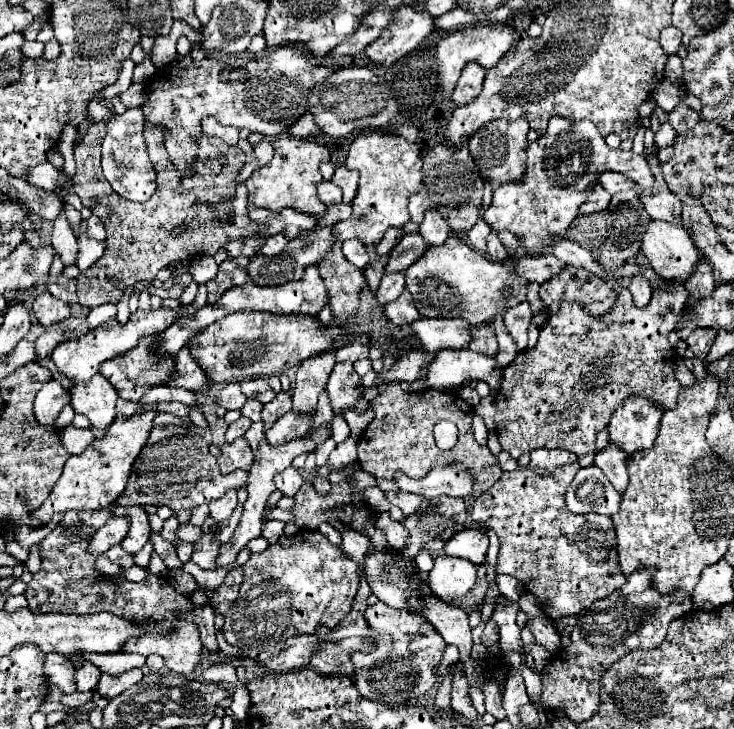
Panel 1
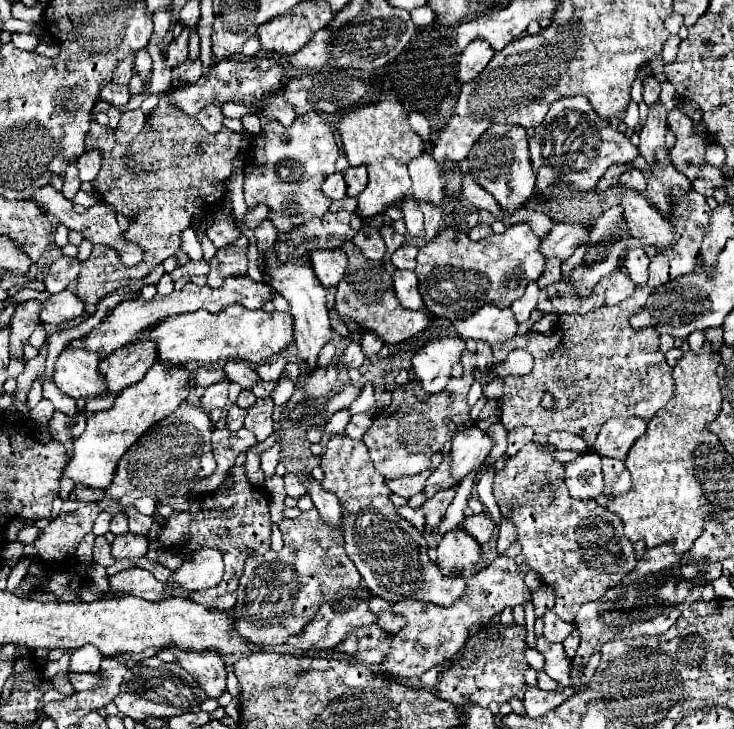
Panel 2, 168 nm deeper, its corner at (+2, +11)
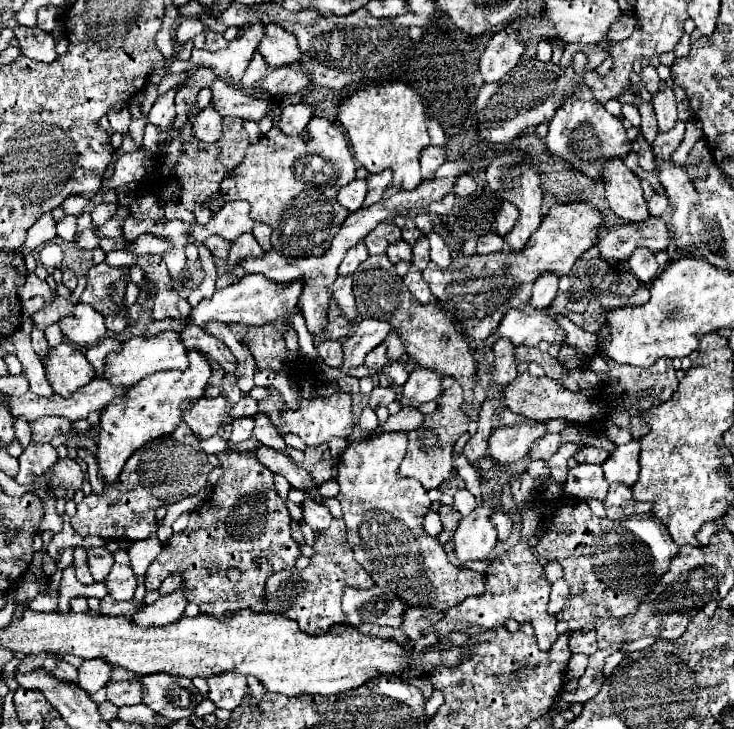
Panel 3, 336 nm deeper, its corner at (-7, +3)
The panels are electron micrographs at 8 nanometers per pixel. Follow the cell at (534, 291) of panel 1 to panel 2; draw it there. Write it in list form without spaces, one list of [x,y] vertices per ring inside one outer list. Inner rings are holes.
[[[558,258],[548,259],[544,273],[536,281],[541,289],[560,280],[562,276],[561,264],[562,261]]]

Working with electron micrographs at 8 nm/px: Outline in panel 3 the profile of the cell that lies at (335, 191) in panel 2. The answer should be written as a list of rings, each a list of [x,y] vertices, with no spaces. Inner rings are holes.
[[[353,180],[351,184],[347,184],[347,186],[343,186],[339,190],[337,200],[349,212],[355,212],[355,210],[359,210],[363,206],[365,194],[367,194],[367,180]]]

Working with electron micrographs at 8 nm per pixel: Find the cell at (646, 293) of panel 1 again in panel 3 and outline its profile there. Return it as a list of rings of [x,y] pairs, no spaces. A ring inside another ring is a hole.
[[[637,248],[629,256],[629,268],[637,276],[641,284],[651,284],[659,272],[659,266],[655,262],[655,254],[649,248]]]

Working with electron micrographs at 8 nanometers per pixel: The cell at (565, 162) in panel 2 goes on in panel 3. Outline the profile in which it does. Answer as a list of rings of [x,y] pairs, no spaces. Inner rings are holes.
[[[569,96],[561,108],[557,108],[553,120],[549,122],[549,134],[547,134],[549,150],[553,156],[563,158],[573,164],[573,168],[581,172],[591,172],[589,176],[601,178],[601,170],[605,160],[619,156],[623,158],[631,144],[625,138],[625,128],[621,120],[617,120],[613,114],[609,114],[603,104],[599,104],[595,98],[579,98]]]

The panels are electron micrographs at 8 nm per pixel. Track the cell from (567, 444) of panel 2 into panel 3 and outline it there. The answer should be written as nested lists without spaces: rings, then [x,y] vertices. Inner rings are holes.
[[[585,446],[581,448],[581,452],[575,456],[575,460],[579,464],[603,464],[609,458],[609,450],[603,448],[595,448],[595,446]]]

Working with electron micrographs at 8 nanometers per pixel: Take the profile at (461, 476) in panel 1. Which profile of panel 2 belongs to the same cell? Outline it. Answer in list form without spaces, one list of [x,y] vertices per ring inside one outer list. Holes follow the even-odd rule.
[[[478,426],[458,432],[452,438],[452,448],[450,448],[450,458],[452,458],[450,476],[460,482],[462,478],[466,478],[470,472],[478,470],[484,464],[490,450],[492,450],[492,440]]]

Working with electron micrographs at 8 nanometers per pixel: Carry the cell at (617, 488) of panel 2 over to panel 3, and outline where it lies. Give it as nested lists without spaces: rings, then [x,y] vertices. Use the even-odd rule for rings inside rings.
[[[611,484],[603,504],[609,520],[625,520],[629,516],[647,514],[653,510],[651,502],[637,502],[631,496],[631,488],[625,488],[625,484]]]

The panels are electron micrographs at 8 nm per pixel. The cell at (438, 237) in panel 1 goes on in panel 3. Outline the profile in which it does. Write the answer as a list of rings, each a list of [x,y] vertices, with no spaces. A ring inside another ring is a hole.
[[[429,144],[429,146],[421,152],[419,160],[421,160],[421,174],[423,174],[423,178],[429,178],[429,176],[433,176],[433,172],[447,160],[447,156],[445,156],[445,150],[443,150],[441,146],[431,146],[431,144]]]

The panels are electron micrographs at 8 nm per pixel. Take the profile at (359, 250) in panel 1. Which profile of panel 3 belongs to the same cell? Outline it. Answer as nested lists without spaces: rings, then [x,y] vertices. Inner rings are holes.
[[[399,240],[397,244],[391,244],[391,246],[389,246],[389,252],[387,252],[387,256],[389,256],[389,260],[391,260],[393,264],[397,264],[399,260],[411,262],[411,260],[413,260],[413,252],[411,252],[411,244],[407,244],[407,242]]]

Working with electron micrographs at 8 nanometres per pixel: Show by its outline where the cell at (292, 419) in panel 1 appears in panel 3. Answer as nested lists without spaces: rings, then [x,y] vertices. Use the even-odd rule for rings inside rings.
[[[365,318],[361,322],[355,324],[349,340],[343,342],[345,348],[345,364],[341,366],[341,372],[347,374],[347,370],[357,368],[363,364],[365,356],[379,346],[391,332],[391,326],[383,320],[375,320],[375,318]]]

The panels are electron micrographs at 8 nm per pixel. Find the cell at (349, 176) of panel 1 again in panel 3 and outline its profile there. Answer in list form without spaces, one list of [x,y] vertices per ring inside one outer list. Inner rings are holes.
[[[385,170],[381,174],[371,174],[369,180],[367,180],[369,182],[369,192],[367,192],[367,198],[365,198],[365,204],[363,206],[371,206],[377,200],[381,200],[383,194],[385,194],[385,190],[391,184],[391,178],[393,178],[393,172],[391,170]]]

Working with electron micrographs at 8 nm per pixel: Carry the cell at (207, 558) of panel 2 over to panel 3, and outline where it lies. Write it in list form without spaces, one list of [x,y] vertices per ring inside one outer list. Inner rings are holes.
[[[181,588],[169,596],[161,596],[157,602],[141,608],[139,612],[133,614],[133,624],[137,626],[165,626],[183,616],[183,610],[187,606],[185,592]]]

